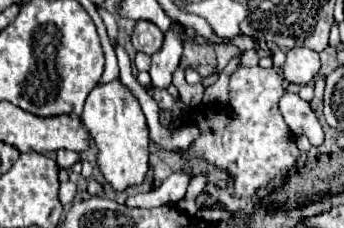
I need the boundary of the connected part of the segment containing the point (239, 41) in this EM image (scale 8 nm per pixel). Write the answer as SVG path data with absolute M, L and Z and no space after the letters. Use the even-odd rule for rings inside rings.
M238 34L238 36L234 36L234 38L228 38L228 42L230 42L232 46L236 46L236 48L240 48L242 52L244 52L244 50L258 50L258 48L260 48L258 42L256 42L252 36L244 36L244 34Z

